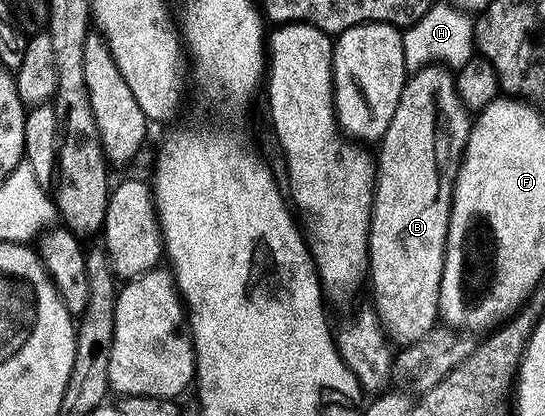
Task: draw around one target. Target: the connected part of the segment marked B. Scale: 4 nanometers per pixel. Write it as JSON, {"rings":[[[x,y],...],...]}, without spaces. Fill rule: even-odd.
{"rings":[[[431,65],[421,67],[407,78],[400,105],[396,105],[396,113],[392,113],[388,129],[377,140],[374,206],[370,209],[368,237],[368,287],[370,283],[370,295],[374,298],[372,309],[395,344],[420,341],[420,337],[424,337],[424,333],[431,331],[439,322],[440,277],[444,267],[446,226],[450,220],[452,194],[445,167],[450,151],[458,157],[466,148],[471,122],[471,112],[461,101],[455,76],[445,66]]]}

